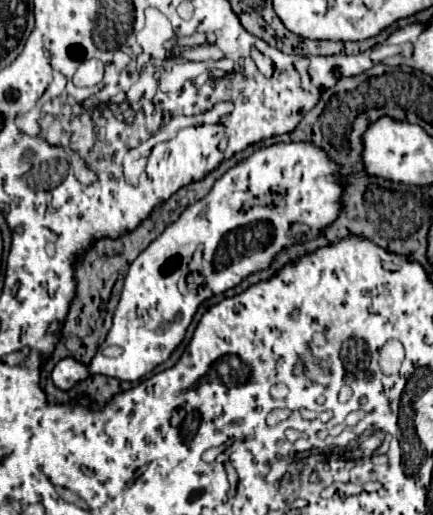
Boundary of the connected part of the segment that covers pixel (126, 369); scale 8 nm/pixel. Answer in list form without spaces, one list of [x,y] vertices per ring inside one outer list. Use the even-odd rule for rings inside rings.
[[[276,142],[272,146],[258,148],[248,158],[240,160],[214,182],[212,190],[202,200],[188,206],[188,210],[184,210],[184,214],[180,214],[180,218],[132,262],[108,338],[90,360],[90,364],[84,364],[76,358],[62,358],[52,370],[54,386],[60,390],[70,390],[78,382],[96,374],[124,382],[138,382],[150,374],[158,364],[164,364],[182,344],[200,304],[216,294],[216,284],[240,284],[250,274],[270,268],[270,264],[284,248],[294,246],[296,242],[314,240],[324,228],[334,224],[342,208],[330,204],[336,204],[338,196],[342,194],[342,184],[344,178],[340,176],[336,162],[326,154],[324,148],[316,146],[314,142]],[[260,222],[292,222],[292,226],[288,226],[288,238],[284,238],[284,234],[280,234],[280,238],[266,238],[266,246],[260,250]],[[112,346],[122,348],[122,352],[118,356],[106,356],[106,348]]]

